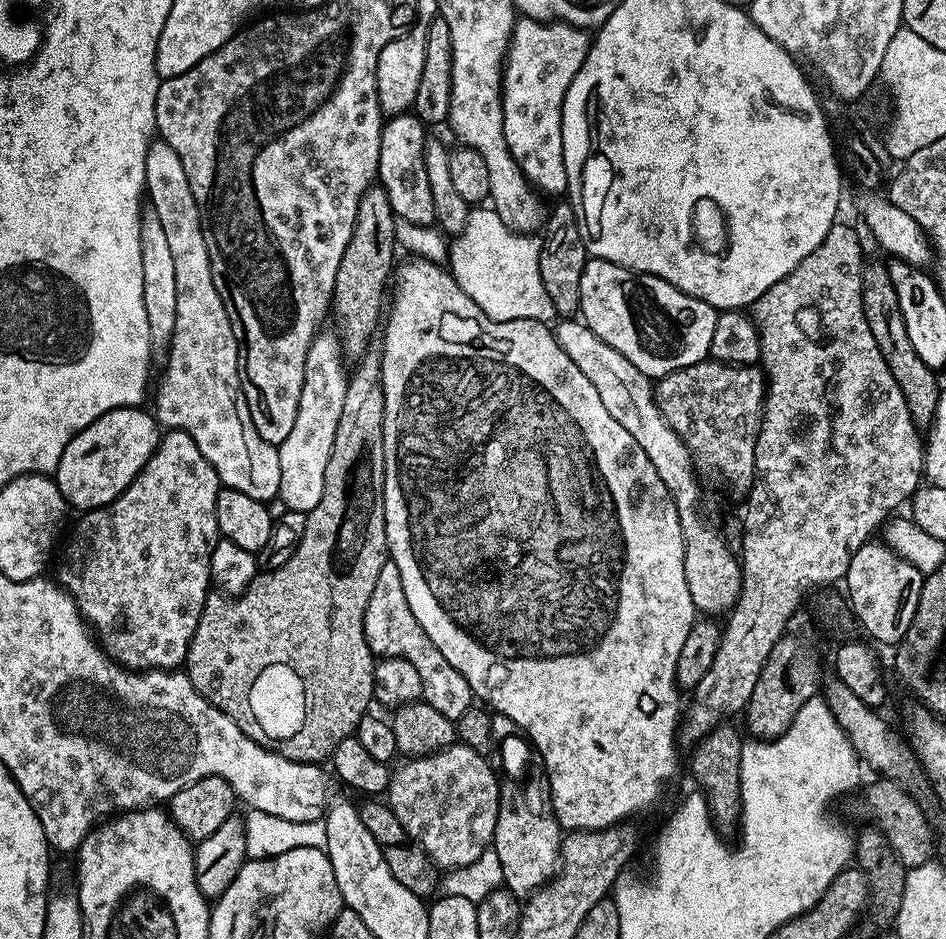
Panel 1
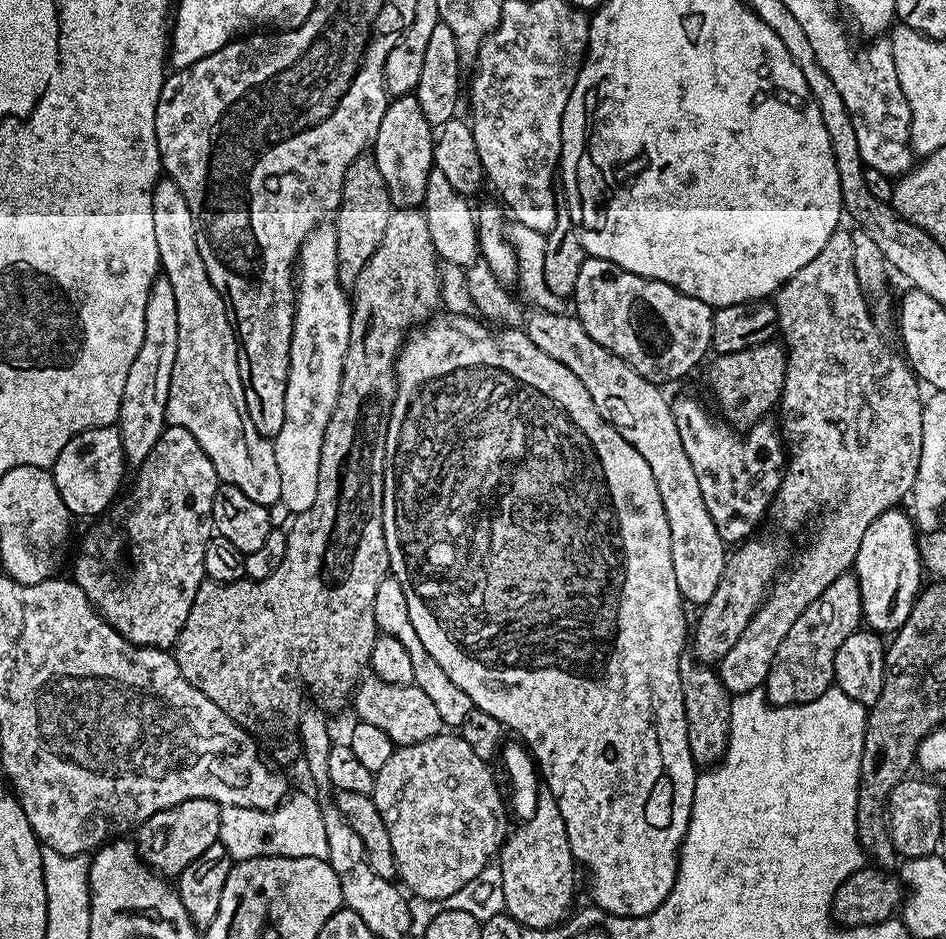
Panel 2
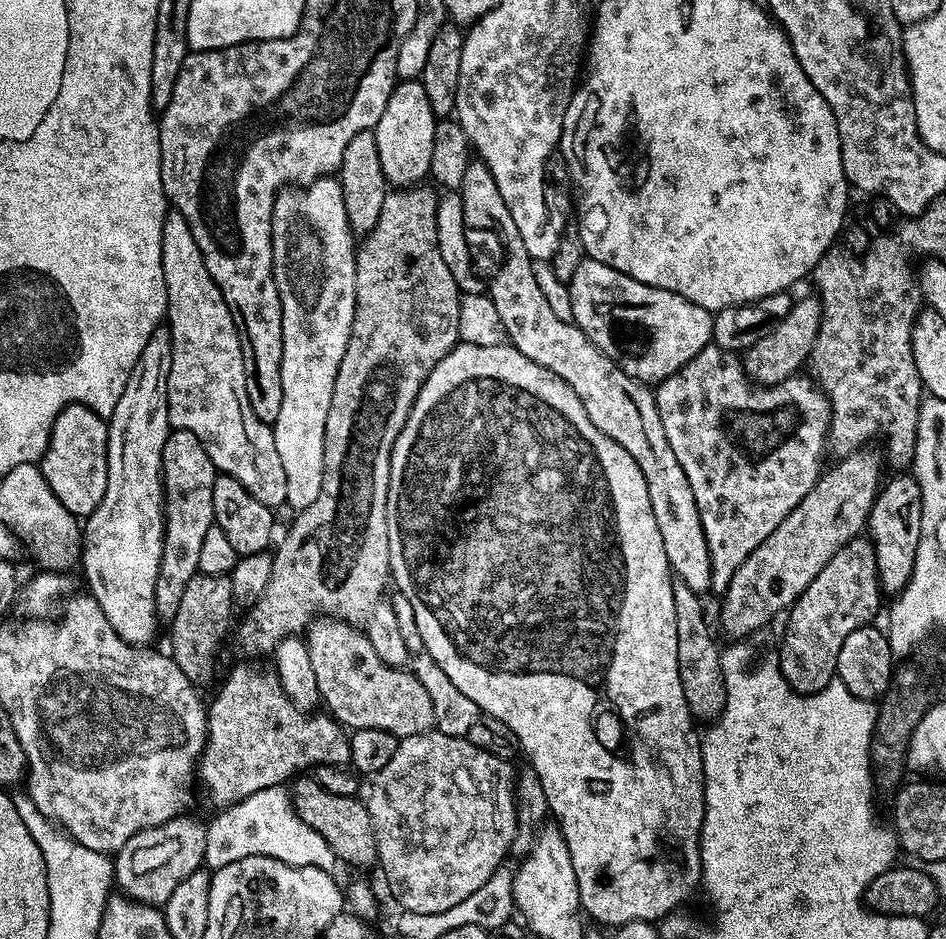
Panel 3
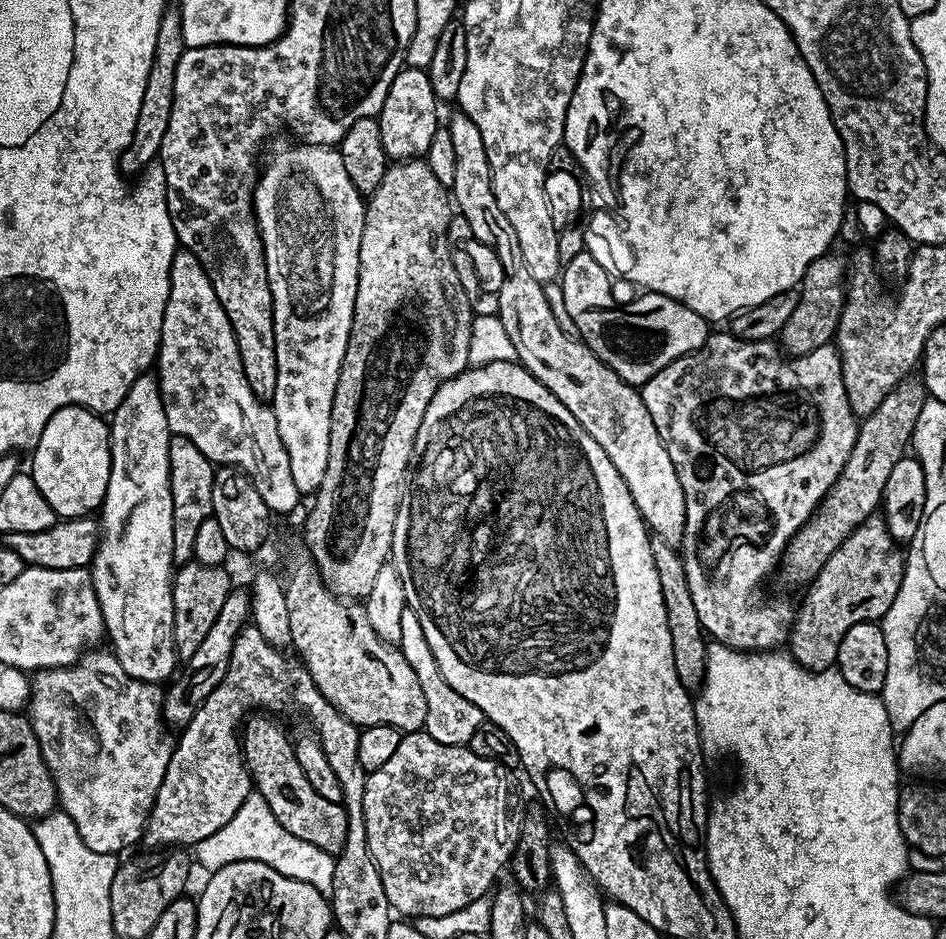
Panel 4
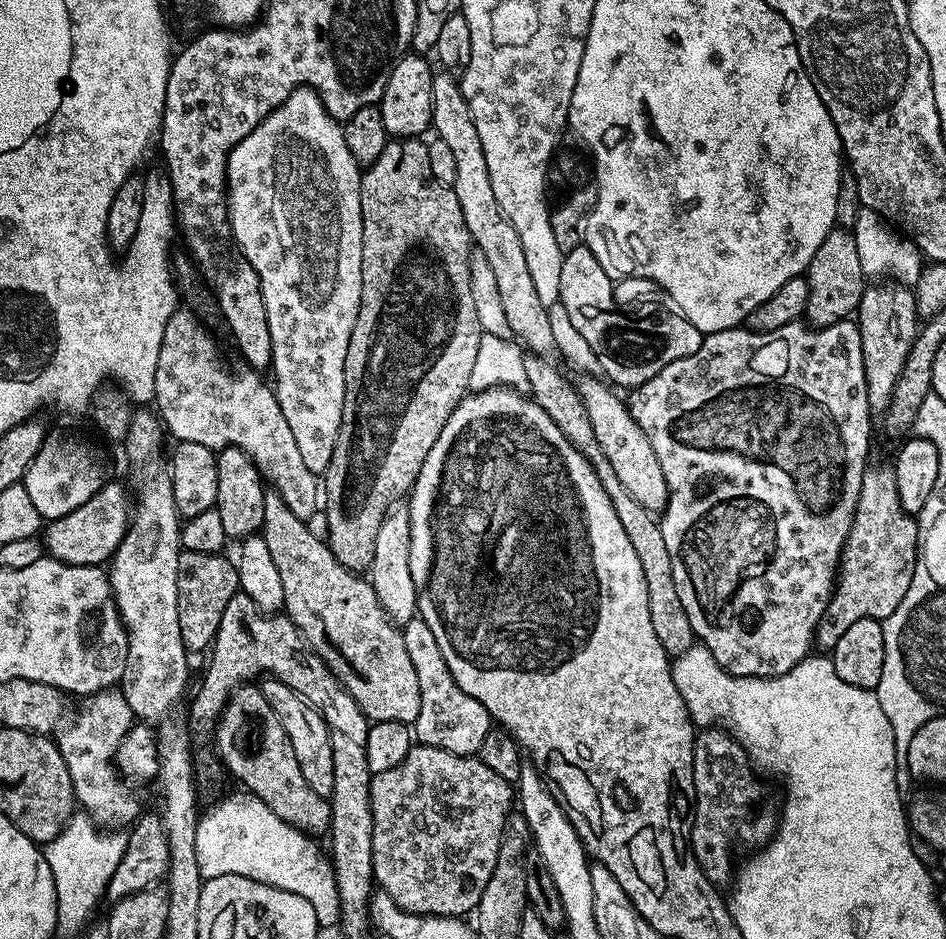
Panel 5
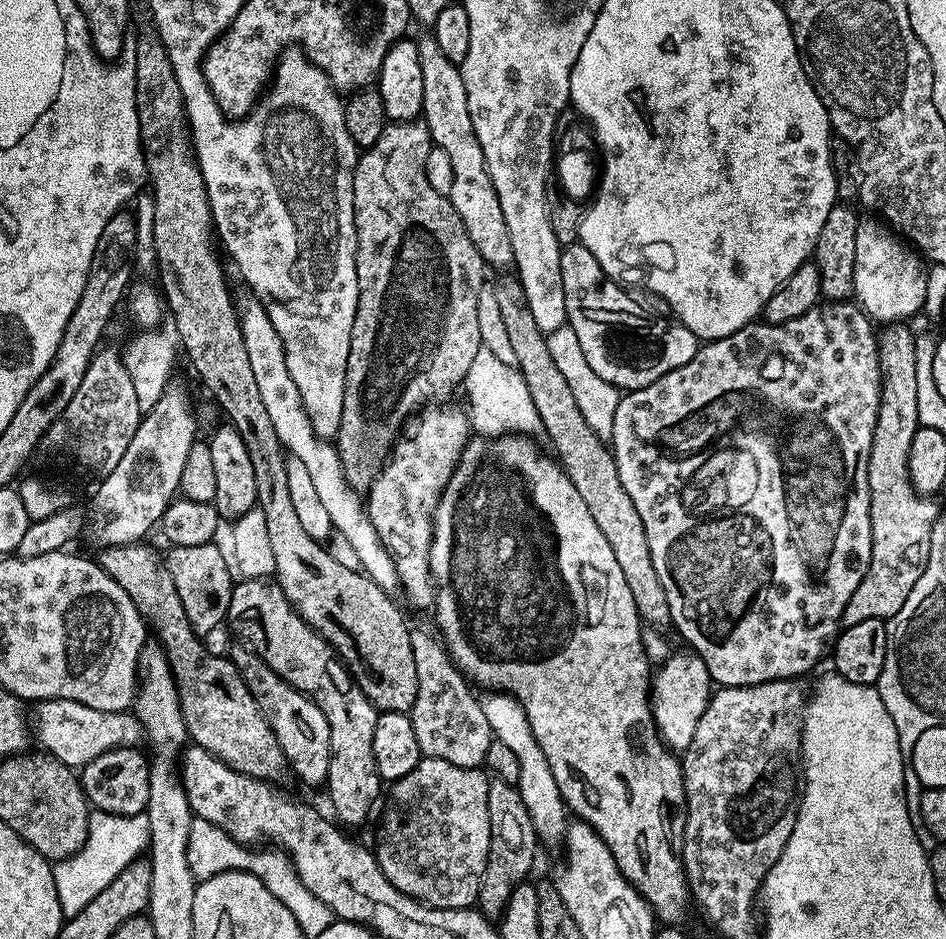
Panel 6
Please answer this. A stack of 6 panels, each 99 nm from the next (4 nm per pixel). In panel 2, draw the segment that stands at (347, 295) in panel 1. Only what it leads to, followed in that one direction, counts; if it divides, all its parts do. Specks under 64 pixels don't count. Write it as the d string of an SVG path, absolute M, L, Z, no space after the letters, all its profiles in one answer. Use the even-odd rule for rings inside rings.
M365 154L358 157L346 172L344 202L338 213L340 221L335 221L334 224L338 246L338 276L341 284L355 285L362 270L384 240L393 211L394 205L382 178L382 170L378 170L375 155Z

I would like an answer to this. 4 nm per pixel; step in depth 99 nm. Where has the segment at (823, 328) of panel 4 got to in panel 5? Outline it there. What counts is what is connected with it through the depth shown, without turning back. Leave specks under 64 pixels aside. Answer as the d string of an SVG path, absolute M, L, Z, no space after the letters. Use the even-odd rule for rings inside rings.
M839 226L833 227L822 246L806 269L806 279L810 286L810 298L806 298L806 320L813 328L825 328L839 320L849 319L859 308L866 287L866 277L862 270L862 261L858 258L858 242L854 242L851 230Z

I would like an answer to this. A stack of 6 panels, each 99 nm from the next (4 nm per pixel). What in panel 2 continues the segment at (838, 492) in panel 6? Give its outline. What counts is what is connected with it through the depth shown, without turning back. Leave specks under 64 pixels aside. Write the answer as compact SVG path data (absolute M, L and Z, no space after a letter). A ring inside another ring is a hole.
M692 396L673 399L671 406L674 426L678 426L682 446L686 449L686 455L694 466L694 474L698 477L698 487L702 490L702 502L706 502L706 510L710 510L710 518L714 518L714 526L725 545L739 545L755 533L752 531L759 526L760 519L773 507L786 463L786 444L782 439L781 429L773 421L772 425L771 419L765 418L741 434L719 415L711 416Z

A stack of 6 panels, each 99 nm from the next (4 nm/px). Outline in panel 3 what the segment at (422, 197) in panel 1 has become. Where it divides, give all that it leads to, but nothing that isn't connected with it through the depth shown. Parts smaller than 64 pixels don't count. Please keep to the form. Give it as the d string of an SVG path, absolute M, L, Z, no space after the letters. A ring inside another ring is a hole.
M419 79L400 80L393 88L386 102L386 110L382 110L382 118L375 126L378 142L378 158L382 158L382 174L393 189L411 188L419 185L423 176L430 173L430 154L434 150L434 130L437 116L430 110L430 98L426 98L426 90Z

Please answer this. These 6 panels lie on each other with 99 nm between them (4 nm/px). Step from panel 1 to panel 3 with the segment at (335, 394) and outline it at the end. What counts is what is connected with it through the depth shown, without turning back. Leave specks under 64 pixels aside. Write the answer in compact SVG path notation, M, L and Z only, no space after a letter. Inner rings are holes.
M321 178L303 186L285 186L276 193L276 200L272 203L272 273L276 289L280 295L282 306L282 406L278 410L278 418L272 425L274 446L278 446L278 458L282 458L282 468L286 470L286 504L287 507L302 510L318 498L318 490L322 490L324 477L324 439L326 438L326 414L330 414L330 398L334 394L334 378L338 374L338 366L342 362L342 354L346 354L348 339L352 333L354 310L356 309L356 254L357 241L348 215L346 202L342 198L340 181L336 178Z

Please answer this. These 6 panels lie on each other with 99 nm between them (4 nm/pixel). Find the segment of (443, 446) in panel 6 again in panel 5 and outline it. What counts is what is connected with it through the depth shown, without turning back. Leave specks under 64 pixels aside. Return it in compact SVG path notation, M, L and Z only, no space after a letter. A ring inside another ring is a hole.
M397 502L389 508L378 528L378 538L374 542L374 558L370 565L370 583L382 610L397 626L417 619L418 585L410 578L410 518L408 509Z

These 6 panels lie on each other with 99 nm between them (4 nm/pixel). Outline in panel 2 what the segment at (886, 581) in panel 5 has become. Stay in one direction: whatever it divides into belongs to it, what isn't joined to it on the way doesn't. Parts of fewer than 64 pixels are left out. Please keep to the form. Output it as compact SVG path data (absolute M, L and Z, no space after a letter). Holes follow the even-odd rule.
M855 575L834 578L834 582L830 582L830 586L826 586L826 590L822 590L822 594L798 614L798 622L790 626L790 634L782 638L782 646L778 646L770 674L764 680L764 694L769 704L777 708L803 704L833 687L836 678L834 654L838 654L838 646L842 646L842 642L846 642L850 633L857 631L861 624L862 598Z

